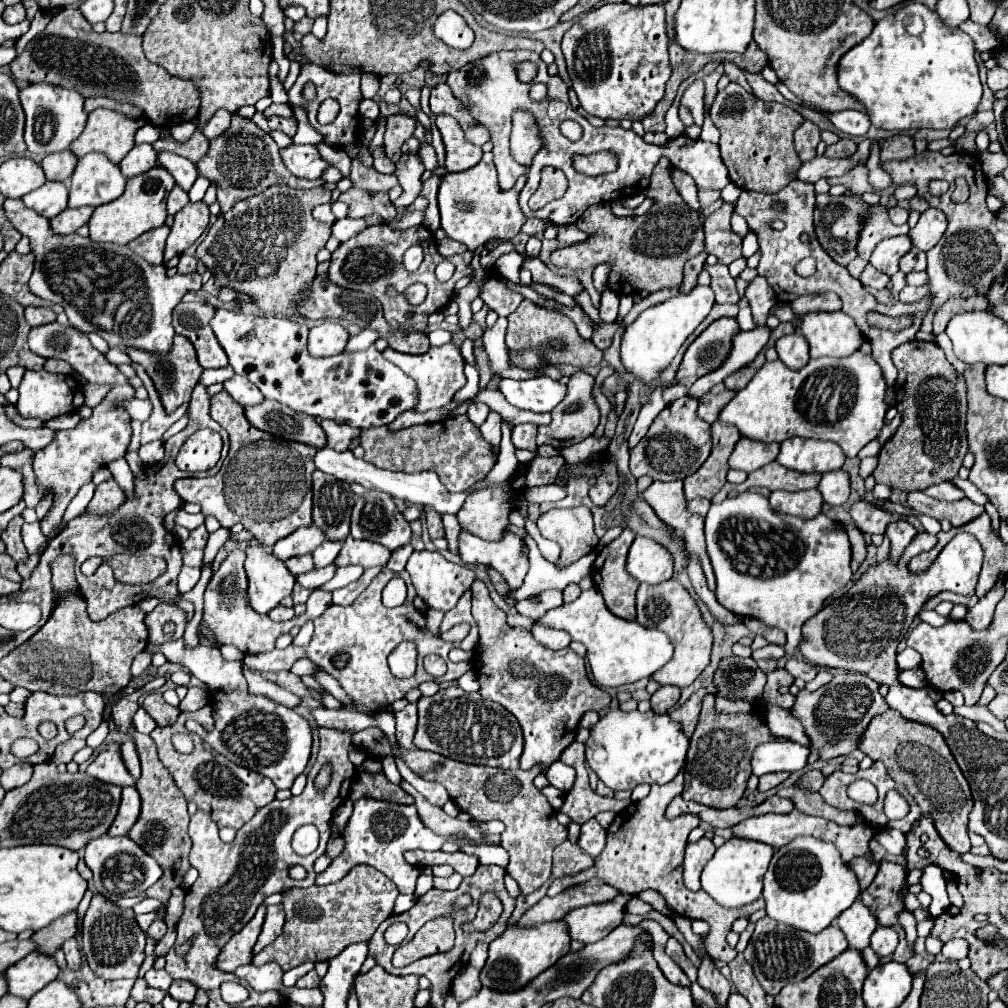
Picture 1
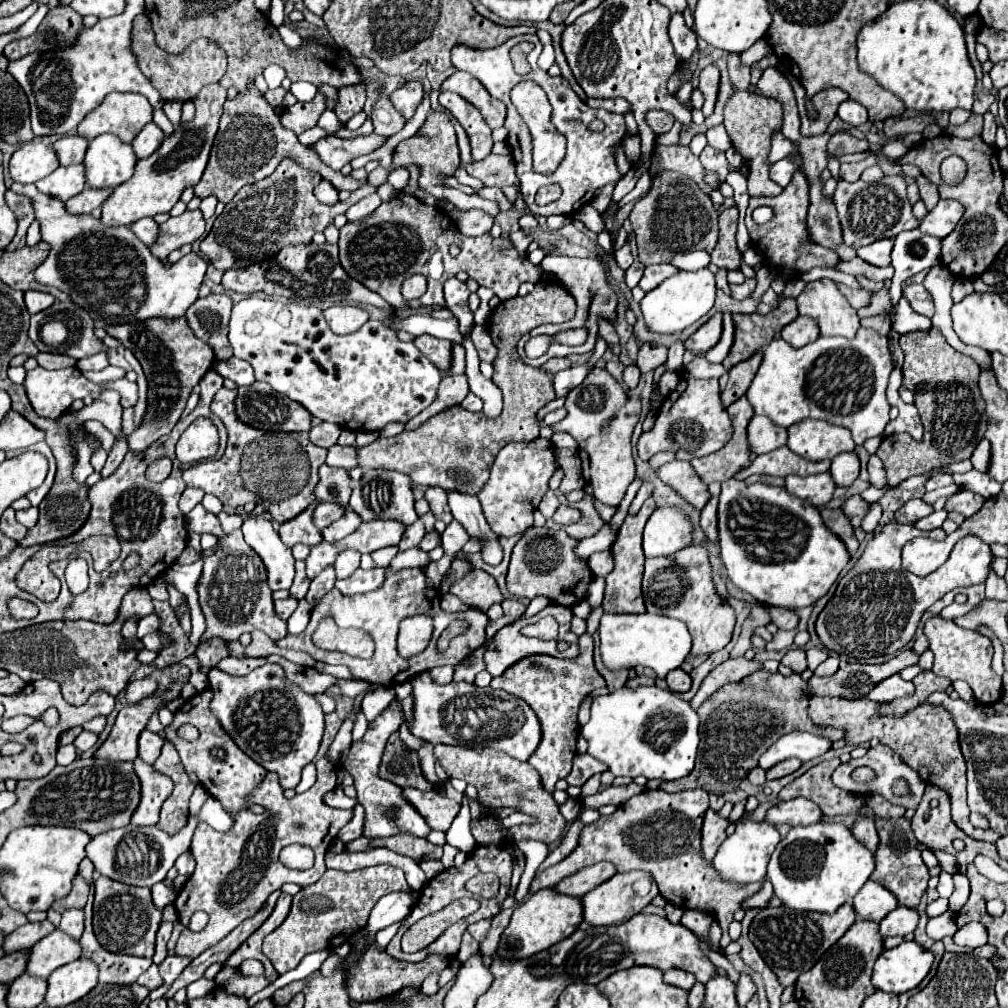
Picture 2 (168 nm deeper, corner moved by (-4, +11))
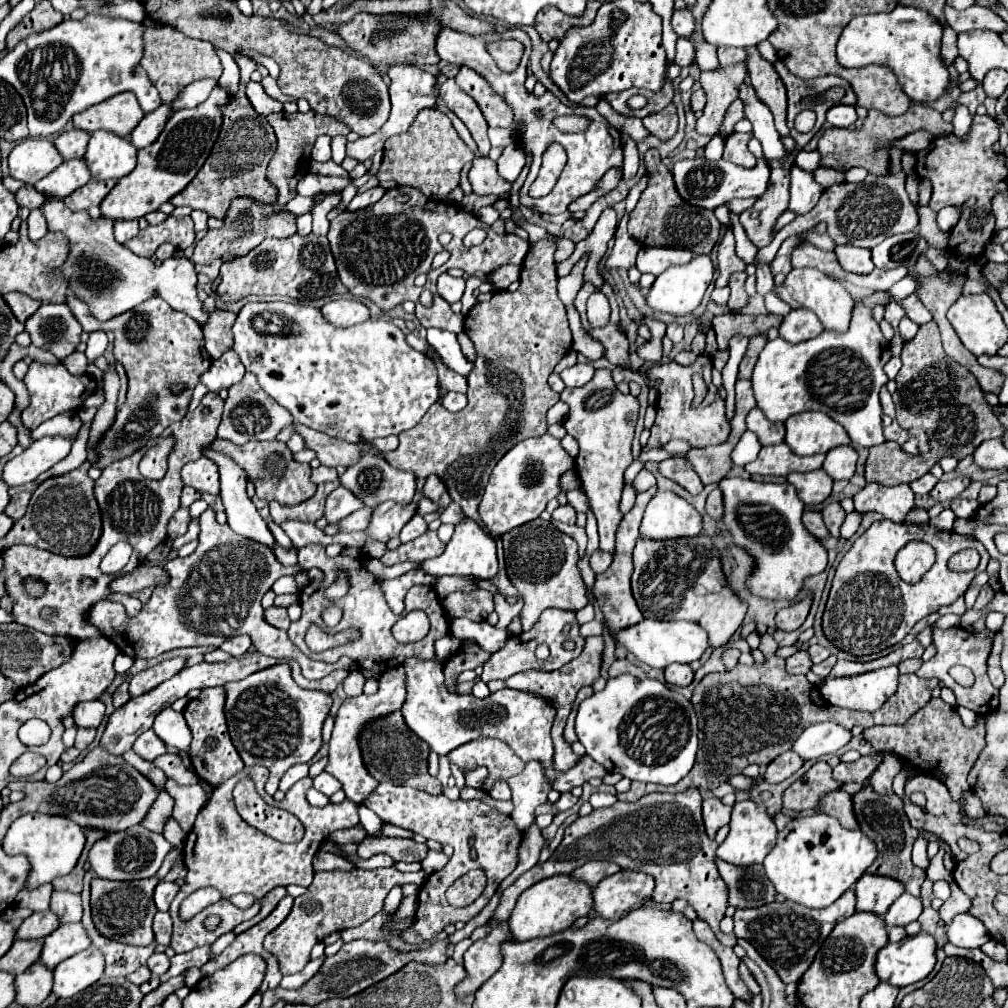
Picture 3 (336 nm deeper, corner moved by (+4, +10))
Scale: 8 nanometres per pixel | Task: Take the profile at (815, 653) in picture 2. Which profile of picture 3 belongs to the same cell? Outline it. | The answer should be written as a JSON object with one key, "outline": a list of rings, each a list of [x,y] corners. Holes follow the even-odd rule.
{"outline":[[[813,644],[813,646],[809,646],[807,650],[809,650],[809,656],[811,656],[813,664],[819,664],[819,662],[827,660],[829,654],[831,654],[829,648],[825,648],[825,646],[821,646],[821,644]]]}

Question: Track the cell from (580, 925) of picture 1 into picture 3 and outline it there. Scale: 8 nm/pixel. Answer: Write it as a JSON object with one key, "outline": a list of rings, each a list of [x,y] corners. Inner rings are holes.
{"outline":[[[619,870],[593,888],[593,910],[609,920],[623,918],[633,908],[643,906],[652,897],[654,887],[653,876],[645,872]]]}

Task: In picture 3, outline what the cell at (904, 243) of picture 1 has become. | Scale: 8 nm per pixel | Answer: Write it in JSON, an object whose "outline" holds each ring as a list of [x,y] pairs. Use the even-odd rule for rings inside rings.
{"outline":[[[835,246],[833,250],[837,254],[839,264],[845,272],[853,274],[869,274],[875,264],[871,262],[871,252],[865,248],[853,248],[853,246]]]}

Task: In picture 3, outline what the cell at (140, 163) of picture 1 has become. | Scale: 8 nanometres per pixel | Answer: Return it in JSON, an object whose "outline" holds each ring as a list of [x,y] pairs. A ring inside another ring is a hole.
{"outline":[[[169,102],[169,104],[161,104],[157,110],[145,114],[145,118],[131,132],[133,146],[135,148],[145,148],[145,146],[153,144],[159,138],[159,134],[163,130],[165,122],[169,120],[171,112],[173,112],[173,108],[171,108],[171,102]]]}

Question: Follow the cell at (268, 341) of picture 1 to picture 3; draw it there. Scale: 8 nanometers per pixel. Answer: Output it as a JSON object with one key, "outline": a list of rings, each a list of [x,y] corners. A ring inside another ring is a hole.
{"outline":[[[281,300],[247,302],[237,316],[233,336],[233,350],[239,354],[243,366],[257,374],[263,390],[287,408],[295,422],[345,442],[359,444],[381,436],[397,436],[413,428],[439,398],[435,362],[427,354],[413,350],[405,342],[403,330],[385,318],[371,318],[363,324],[337,328],[325,322],[321,310],[313,306]]]}

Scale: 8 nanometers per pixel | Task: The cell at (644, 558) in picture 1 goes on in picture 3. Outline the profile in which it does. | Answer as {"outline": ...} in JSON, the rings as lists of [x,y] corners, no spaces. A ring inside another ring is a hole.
{"outline":[[[657,492],[645,508],[641,534],[653,540],[697,536],[703,530],[701,514],[675,492]]]}

